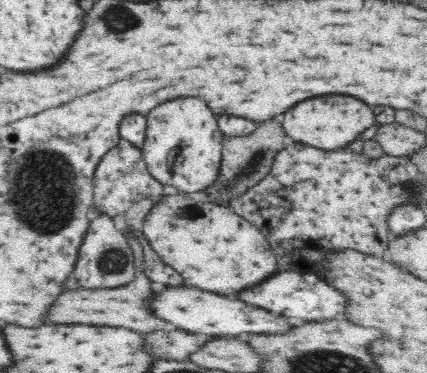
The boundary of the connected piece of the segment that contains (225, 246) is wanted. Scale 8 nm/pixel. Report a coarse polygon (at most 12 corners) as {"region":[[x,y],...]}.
{"region":[[170,191],[137,221],[193,287],[231,295],[281,271],[225,205]]}

